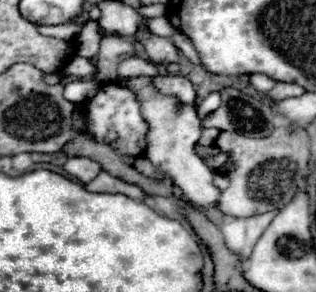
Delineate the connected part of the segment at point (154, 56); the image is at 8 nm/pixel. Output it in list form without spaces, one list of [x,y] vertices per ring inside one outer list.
[[[148,28],[138,30],[136,40],[142,42],[142,46],[146,48],[150,62],[178,62],[178,58],[180,58],[178,48],[168,38],[160,38],[160,36],[152,34]]]

